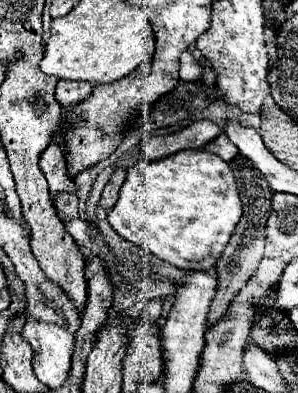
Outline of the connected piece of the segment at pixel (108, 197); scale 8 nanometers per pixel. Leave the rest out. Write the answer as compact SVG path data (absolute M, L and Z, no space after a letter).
M117 168L115 174L111 176L111 180L105 184L103 194L101 194L101 202L99 202L103 208L113 208L113 204L117 202L119 188L121 188L125 176L127 176L127 170L125 170L125 168Z

